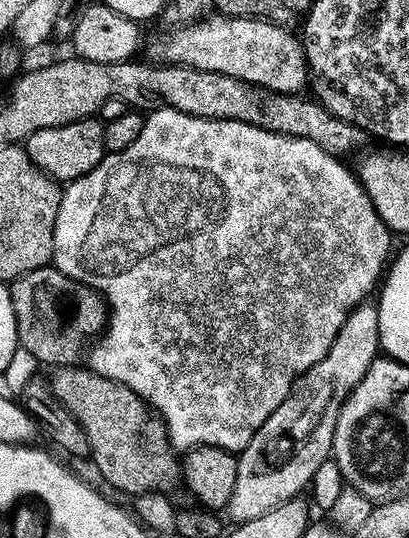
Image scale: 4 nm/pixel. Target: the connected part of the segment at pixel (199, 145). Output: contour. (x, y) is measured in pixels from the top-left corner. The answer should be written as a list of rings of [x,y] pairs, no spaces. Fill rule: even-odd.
[[[157,108],[143,119],[140,138],[128,146],[128,150],[111,152],[88,174],[78,180],[69,181],[65,185],[60,210],[56,214],[56,230],[54,231],[53,267],[60,269],[68,278],[87,284],[104,297],[108,309],[108,319],[104,331],[93,341],[88,352],[88,366],[96,374],[104,378],[112,378],[128,390],[135,392],[143,402],[149,404],[166,423],[166,433],[170,435],[170,444],[175,450],[204,446],[220,446],[232,453],[239,453],[248,446],[252,434],[260,430],[262,423],[269,418],[272,410],[284,402],[301,372],[306,372],[324,354],[328,354],[328,346],[340,332],[344,318],[357,304],[363,303],[366,296],[379,283],[380,275],[387,265],[392,233],[385,222],[376,214],[368,194],[362,188],[357,175],[345,168],[343,161],[337,156],[330,156],[316,142],[304,138],[292,138],[284,134],[269,132],[239,120],[209,120],[184,114],[171,108]],[[138,158],[160,158],[162,162],[182,162],[182,164],[198,164],[198,178],[208,180],[210,184],[220,182],[220,190],[226,184],[228,196],[220,192],[220,200],[224,206],[230,200],[226,222],[216,228],[214,224],[204,224],[182,232],[176,238],[160,242],[168,234],[168,222],[162,208],[158,208],[158,200],[162,194],[160,180],[152,180],[152,168],[138,168]],[[202,166],[210,166],[210,174],[202,176]]]

